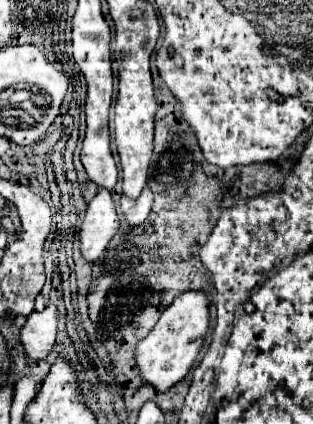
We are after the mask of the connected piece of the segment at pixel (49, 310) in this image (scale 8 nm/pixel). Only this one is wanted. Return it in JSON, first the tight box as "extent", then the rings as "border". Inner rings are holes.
{"extent":[20,304,58,360],"border":[[[54,304],[46,306],[42,312],[32,312],[22,326],[20,340],[30,358],[42,360],[50,354],[58,336],[58,308]]]}

